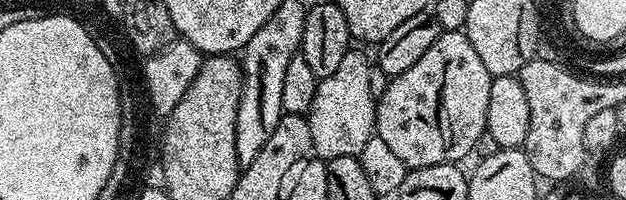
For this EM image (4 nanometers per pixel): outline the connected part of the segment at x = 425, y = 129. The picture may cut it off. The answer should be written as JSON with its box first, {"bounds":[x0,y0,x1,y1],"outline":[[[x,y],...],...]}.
{"bounds":[376,30,494,168],"outline":[[[464,30],[442,31],[441,36],[435,41],[435,45],[431,45],[431,49],[427,49],[427,53],[423,53],[423,57],[419,57],[419,61],[415,61],[415,65],[411,65],[411,69],[403,69],[403,73],[390,78],[387,89],[376,100],[376,138],[382,139],[399,156],[399,161],[405,163],[406,168],[430,167],[431,165],[443,165],[444,163],[456,165],[463,157],[467,157],[467,153],[471,153],[471,145],[475,145],[475,141],[479,141],[479,137],[486,134],[487,101],[491,98],[491,85],[493,81],[494,76],[487,73],[487,68],[483,66],[483,61],[479,61],[478,55],[475,54],[475,49],[471,49],[471,41],[467,41]]]}

